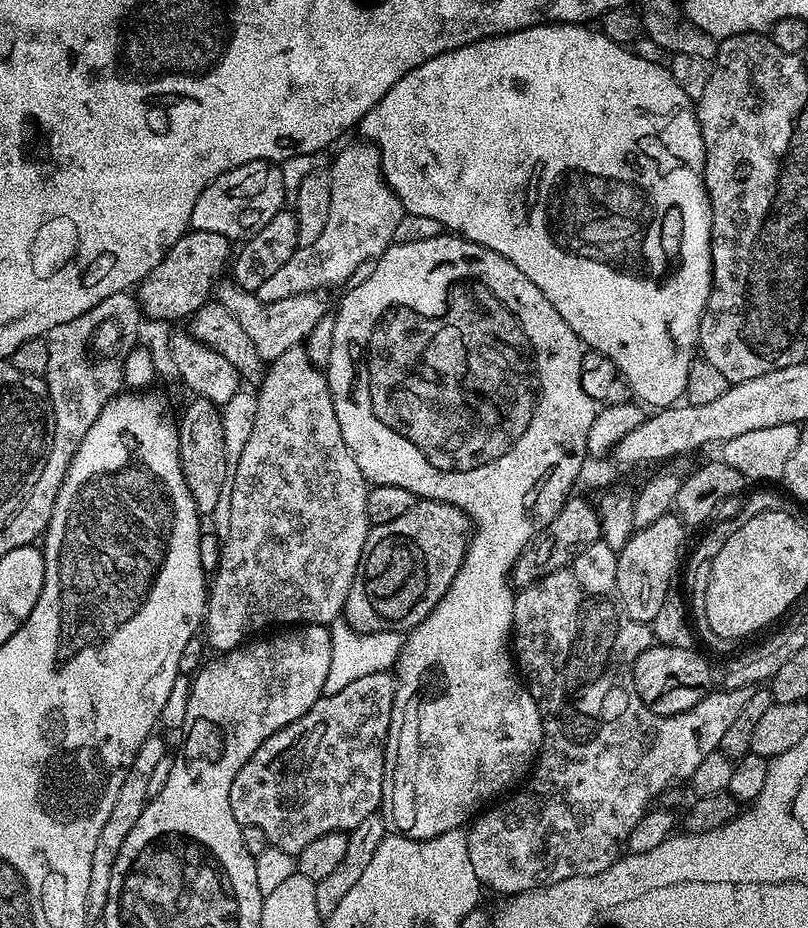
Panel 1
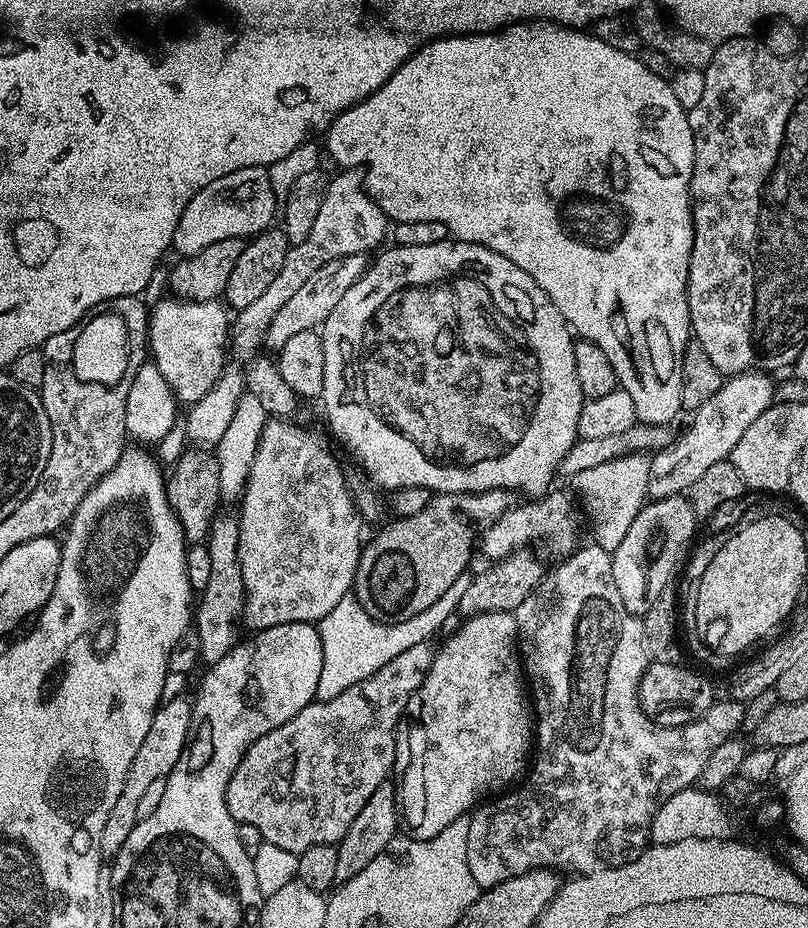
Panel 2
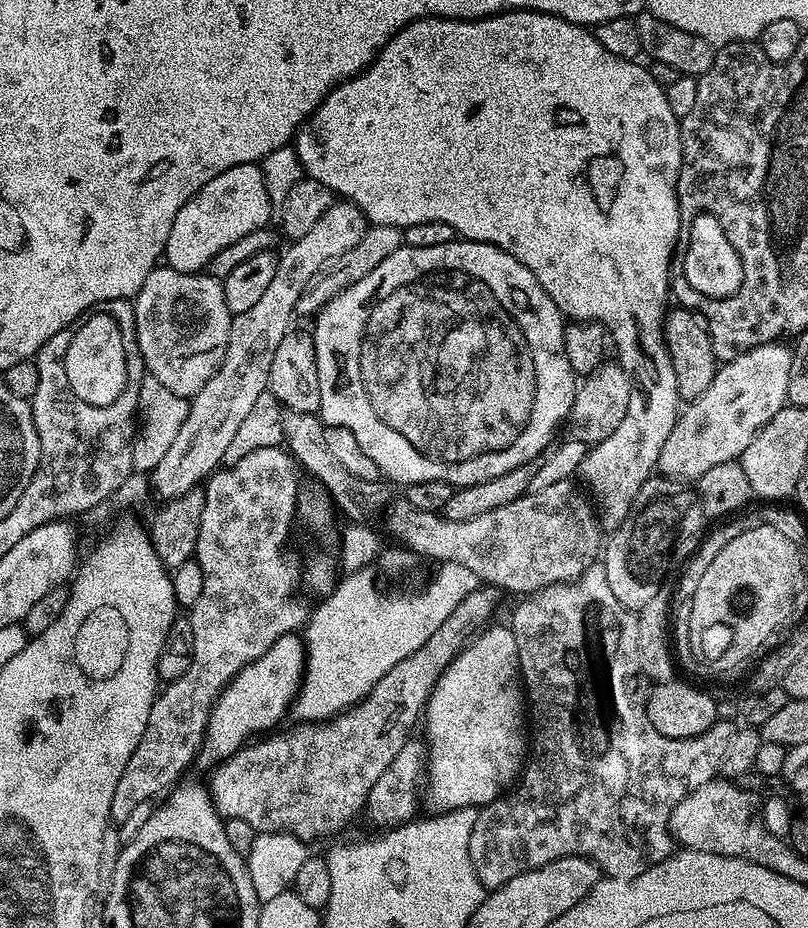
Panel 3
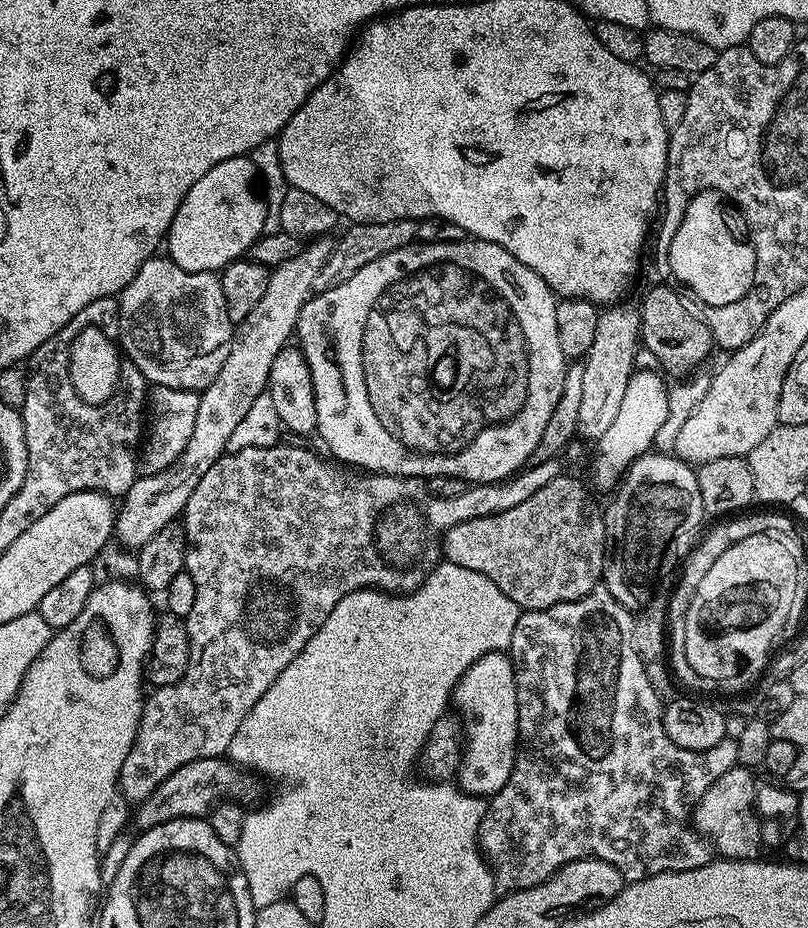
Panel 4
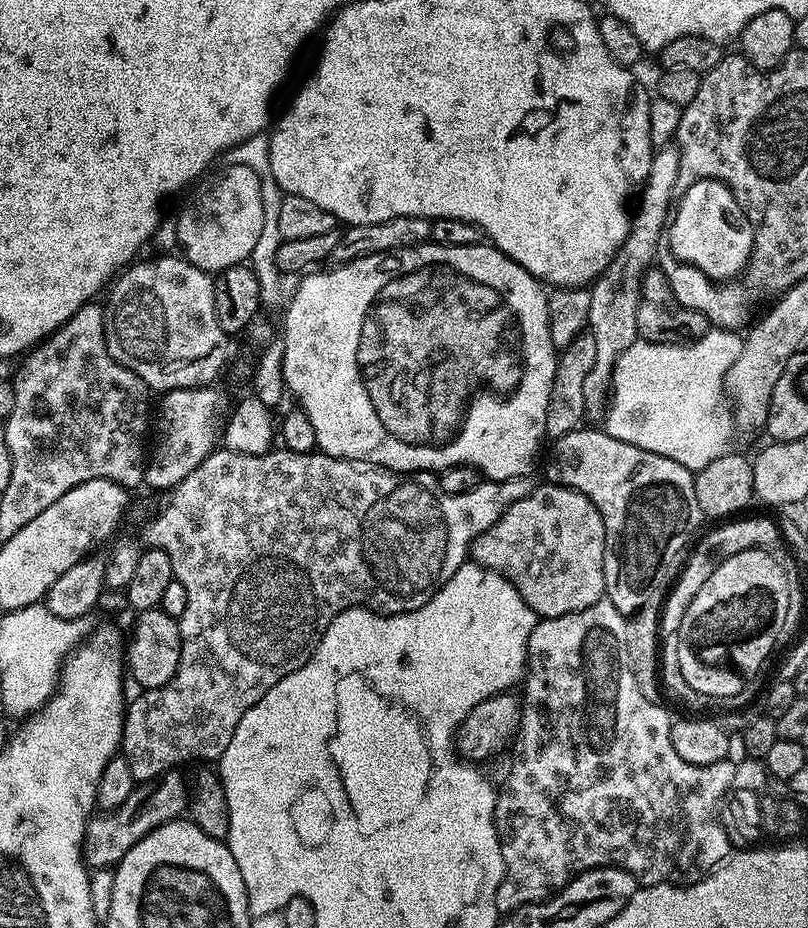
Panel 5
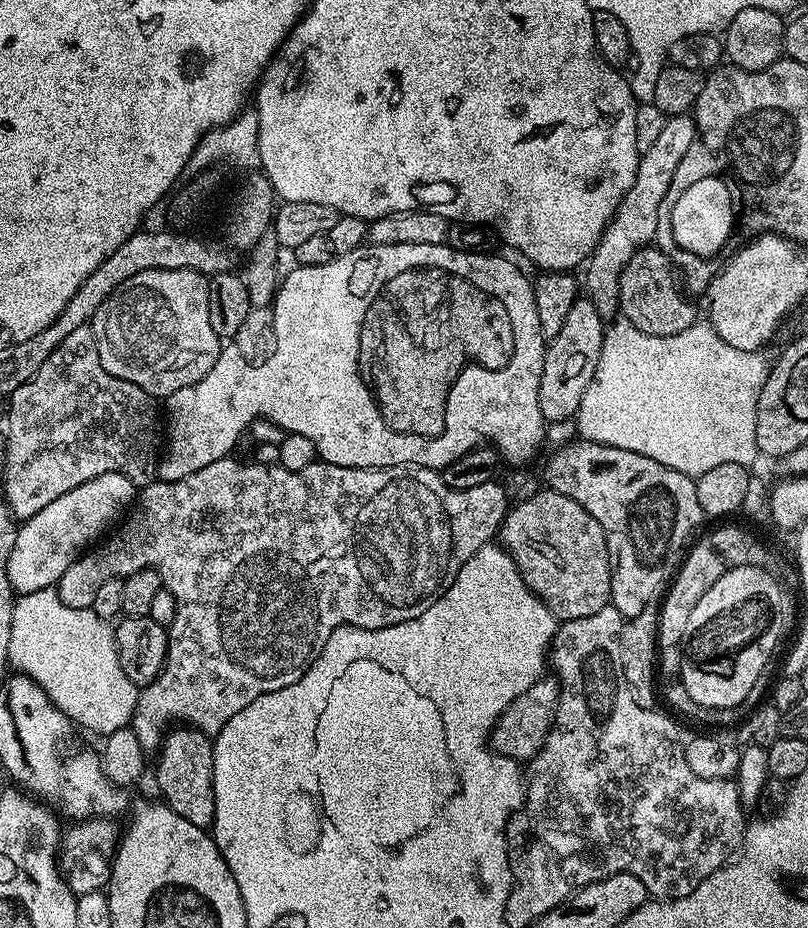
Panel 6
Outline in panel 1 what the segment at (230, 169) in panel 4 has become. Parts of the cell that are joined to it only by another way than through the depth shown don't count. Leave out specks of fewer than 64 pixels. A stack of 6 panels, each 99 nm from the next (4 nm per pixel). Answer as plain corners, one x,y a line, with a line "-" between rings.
255,160
246,162
226,174
222,174
214,182
208,184
208,191
198,194
198,202
194,202
194,214
191,227
198,232
222,234
233,242
243,242
249,236
258,234
274,214
285,207
284,169
279,163
271,160

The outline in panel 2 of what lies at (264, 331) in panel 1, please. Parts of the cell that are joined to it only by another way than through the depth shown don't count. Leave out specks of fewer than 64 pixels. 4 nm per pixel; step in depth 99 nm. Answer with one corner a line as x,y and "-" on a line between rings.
350,254
326,262
326,266
314,270
314,274
310,274
310,282
303,284
302,290
298,290
298,294
294,294
294,298
286,302
286,306
282,306
278,314
274,314
274,322
270,322
268,333
264,335
264,344
272,347
272,350
279,350
286,346
286,342
290,342
290,338
294,338
294,334
302,334
302,330
319,329
330,310
338,306
342,294
346,294
346,290
350,290
350,286
354,286
354,282
358,282
358,278
362,278
369,267
367,255

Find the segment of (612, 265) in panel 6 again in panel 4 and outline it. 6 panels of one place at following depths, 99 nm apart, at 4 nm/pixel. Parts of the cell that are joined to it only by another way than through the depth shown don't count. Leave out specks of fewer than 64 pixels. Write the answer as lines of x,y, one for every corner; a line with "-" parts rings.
624,302
605,307
598,318
594,346
582,361
582,402
578,413
577,437
585,436
589,442
595,442
614,423
614,417
626,398
626,386
630,386
630,378
637,367
636,351
641,351
641,348
639,311
635,307
627,308

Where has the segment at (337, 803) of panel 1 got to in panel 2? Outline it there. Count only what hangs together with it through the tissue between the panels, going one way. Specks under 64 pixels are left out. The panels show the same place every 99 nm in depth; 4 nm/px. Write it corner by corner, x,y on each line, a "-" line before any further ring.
425,642
402,650
370,678
354,682
338,698
315,699
290,722
270,730
246,750
226,786
226,806
237,824
255,826
265,844
299,854
310,846
339,845
370,794
391,777
396,733
410,698
422,686
434,648

